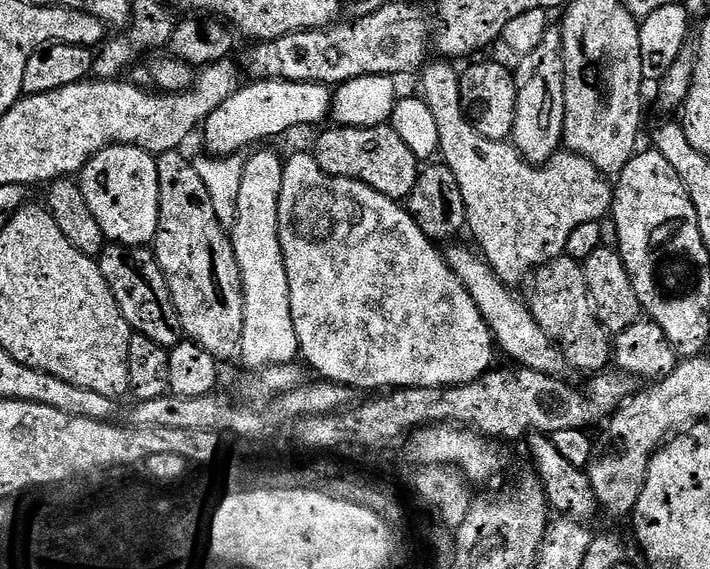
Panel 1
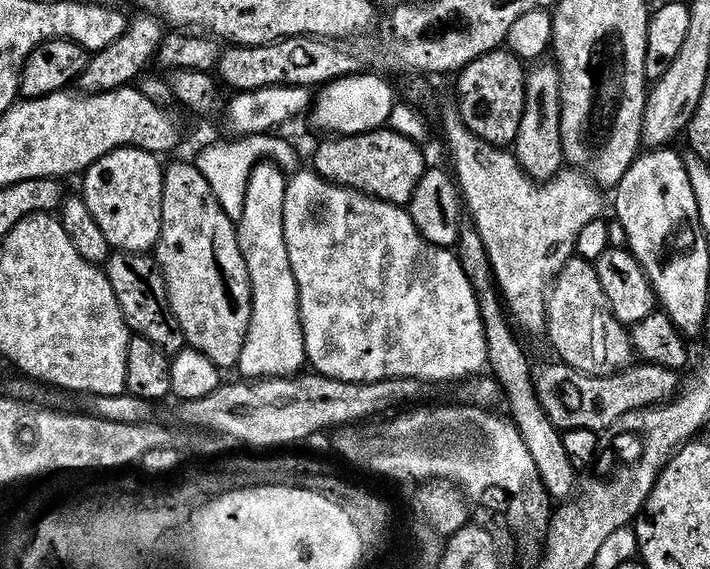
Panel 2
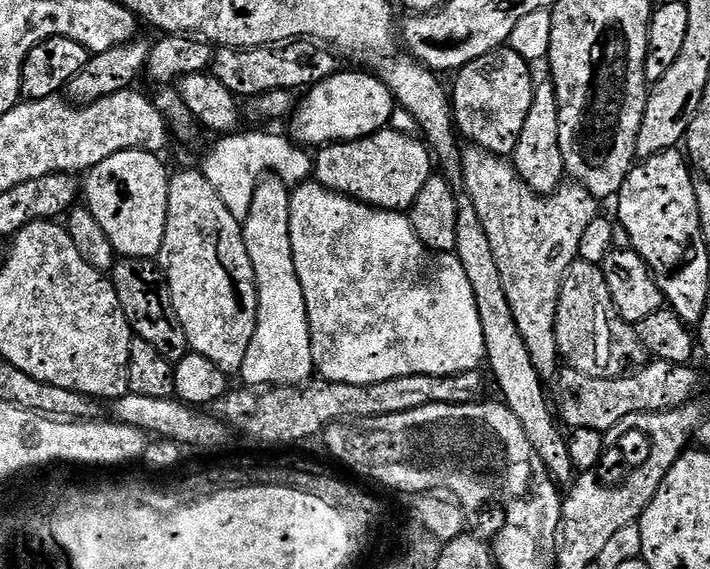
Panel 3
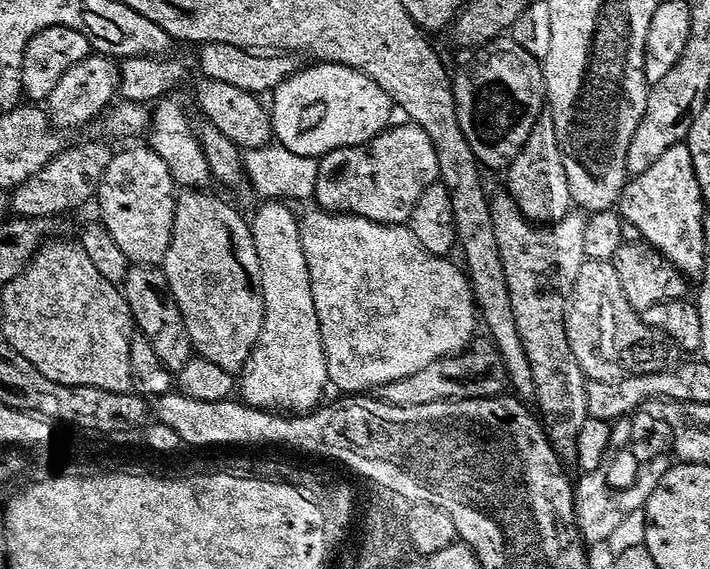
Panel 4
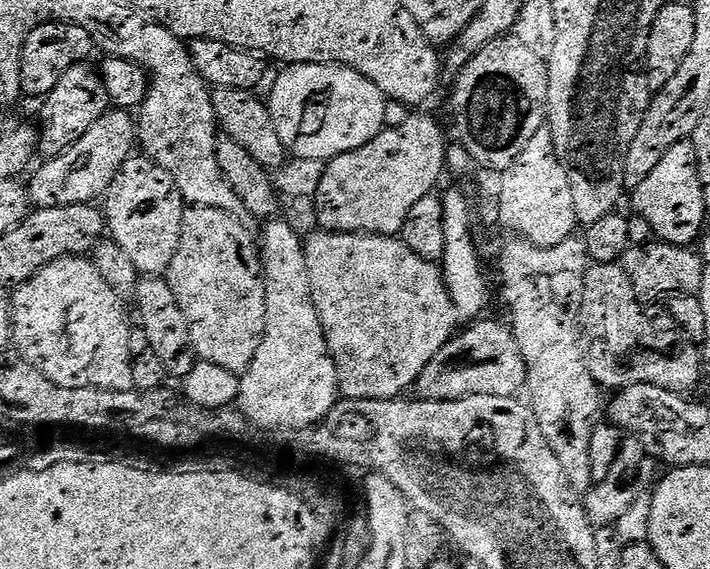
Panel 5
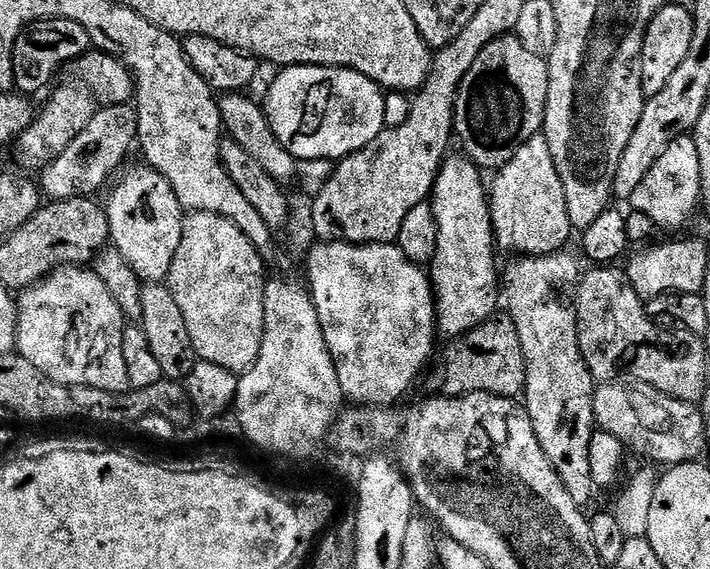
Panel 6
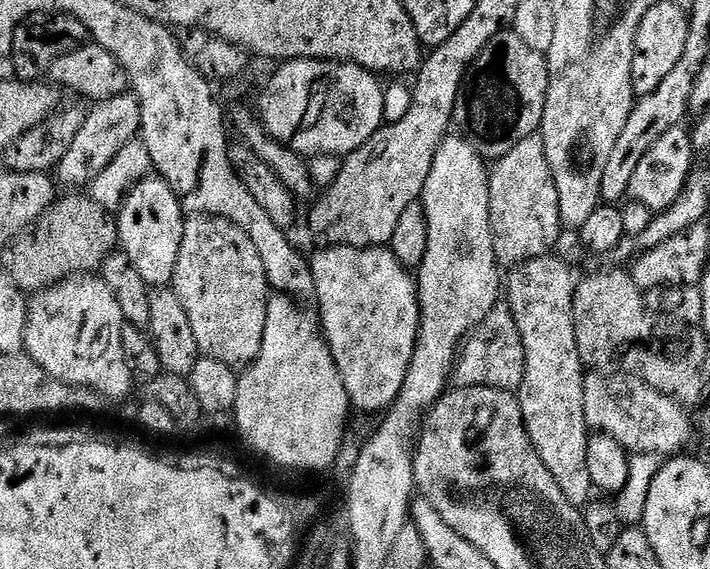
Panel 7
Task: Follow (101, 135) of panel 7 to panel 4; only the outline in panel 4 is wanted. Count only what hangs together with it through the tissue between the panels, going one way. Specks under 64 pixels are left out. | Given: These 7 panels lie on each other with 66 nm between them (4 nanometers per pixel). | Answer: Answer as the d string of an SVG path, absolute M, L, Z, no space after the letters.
M80 144L77 148L61 151L34 178L19 184L11 193L10 208L17 217L25 220L61 218L67 212L80 208L88 199L97 195L100 180L110 166L113 149L104 144Z

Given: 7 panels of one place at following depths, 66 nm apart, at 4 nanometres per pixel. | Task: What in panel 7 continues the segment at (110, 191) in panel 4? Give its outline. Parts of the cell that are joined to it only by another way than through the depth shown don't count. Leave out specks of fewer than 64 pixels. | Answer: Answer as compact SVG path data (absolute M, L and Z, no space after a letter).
M149 175L125 195L115 222L120 235L119 247L130 258L130 266L138 270L142 282L146 282L149 289L169 287L178 266L186 223L186 213L180 206L180 197L172 191L172 187L159 176Z

